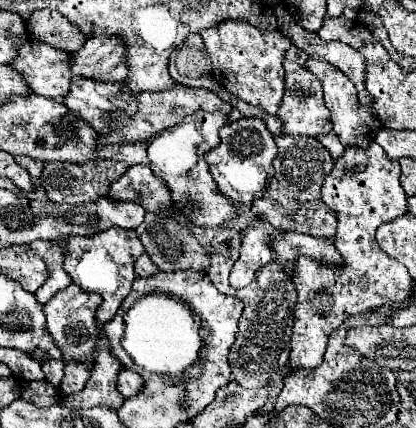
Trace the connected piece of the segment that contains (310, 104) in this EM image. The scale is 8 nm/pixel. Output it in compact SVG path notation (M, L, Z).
M285 58L283 62L285 68L285 94L283 100L279 104L277 110L277 118L281 120L281 134L289 134L289 136L321 136L333 130L333 122L329 118L329 108L323 102L323 90L321 90L321 82L307 72L303 66L291 62Z

